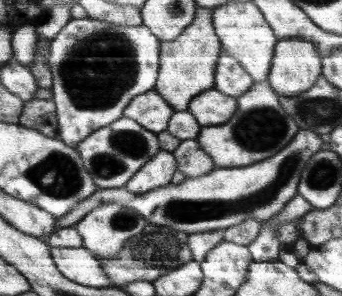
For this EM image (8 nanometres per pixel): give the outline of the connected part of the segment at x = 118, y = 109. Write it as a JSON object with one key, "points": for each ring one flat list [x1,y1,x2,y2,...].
{"points":[[72,18,60,30,56,39,52,39,48,51,48,66,52,69,52,101,57,105,58,129,60,140,74,148,84,141,86,136,114,124,125,116,130,101,157,85,157,73,161,71,161,39,144,24,137,26,116,25,114,22,100,21,94,18]]}

